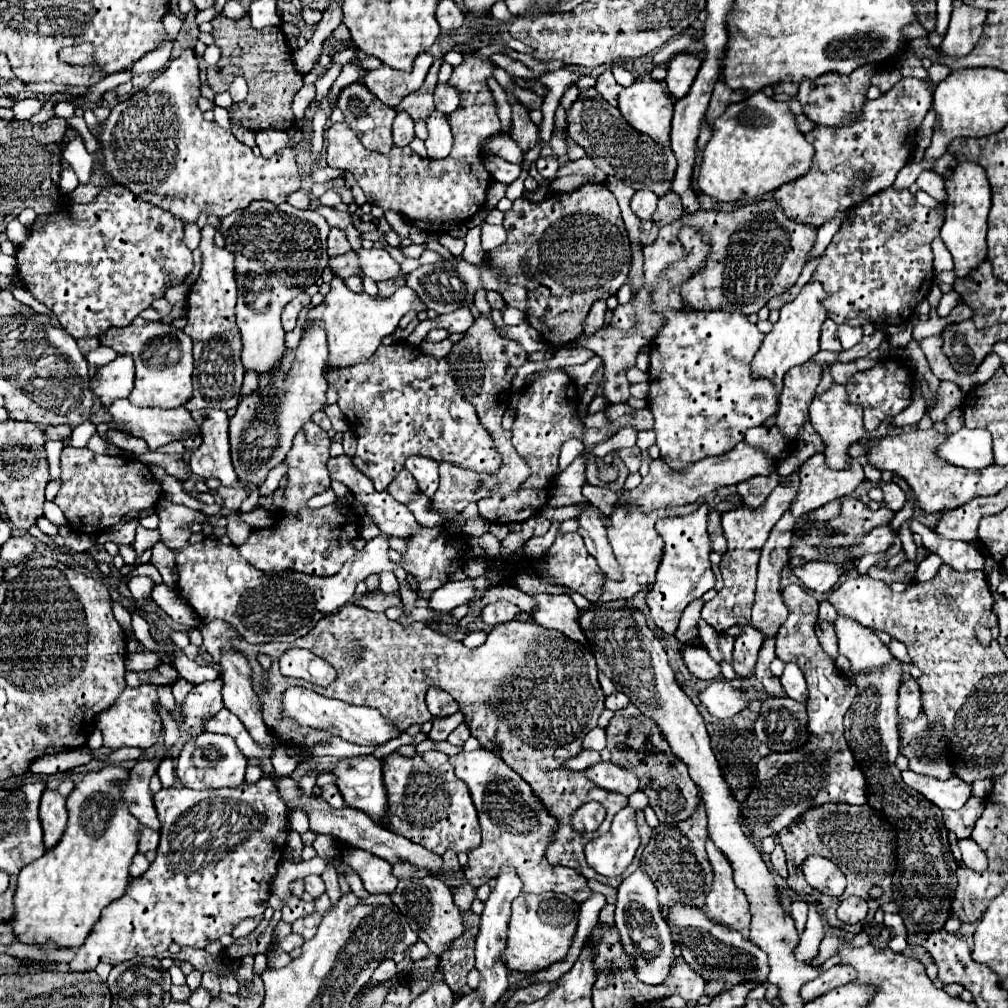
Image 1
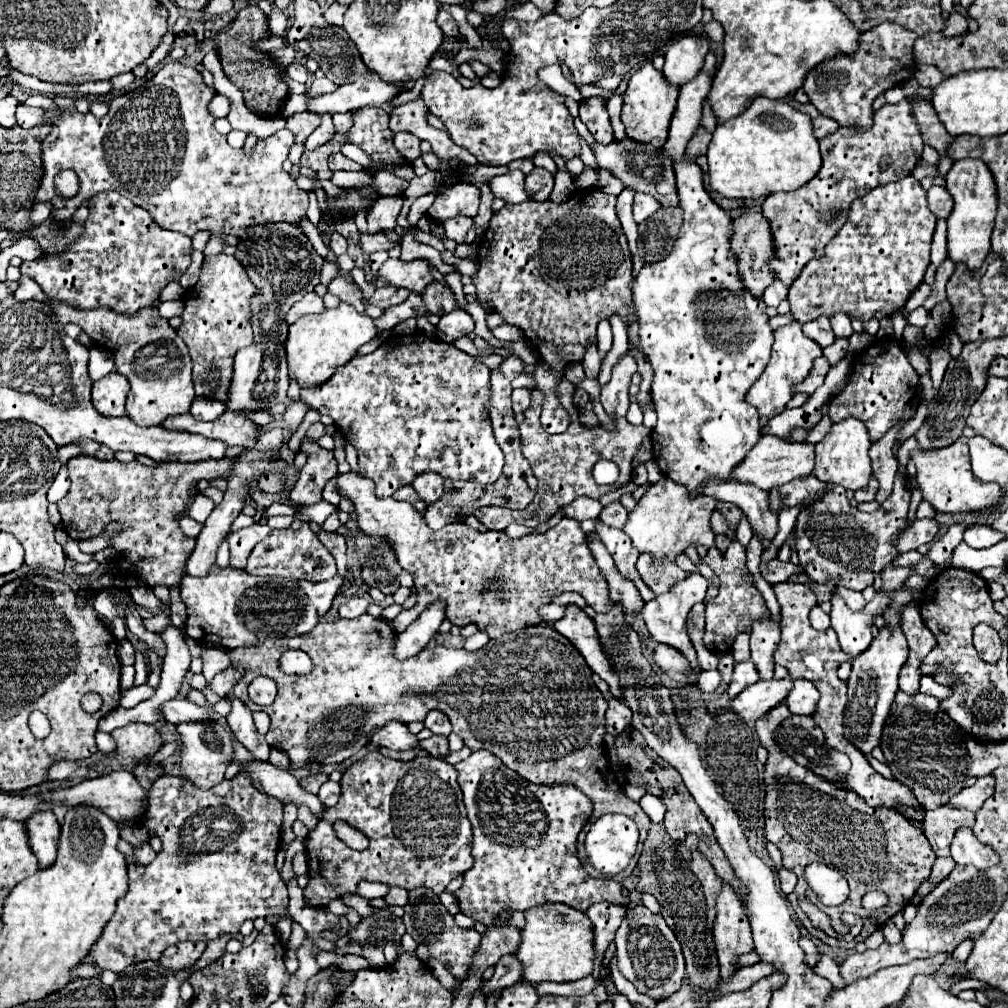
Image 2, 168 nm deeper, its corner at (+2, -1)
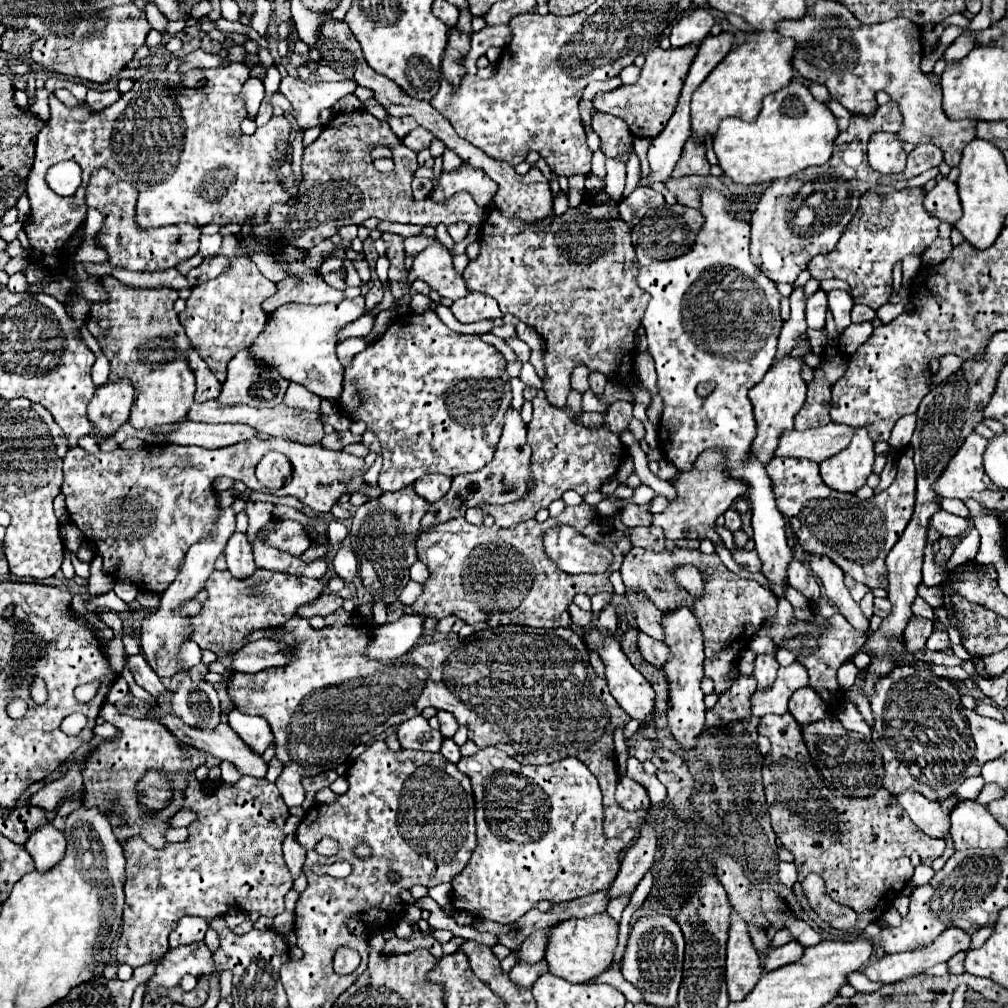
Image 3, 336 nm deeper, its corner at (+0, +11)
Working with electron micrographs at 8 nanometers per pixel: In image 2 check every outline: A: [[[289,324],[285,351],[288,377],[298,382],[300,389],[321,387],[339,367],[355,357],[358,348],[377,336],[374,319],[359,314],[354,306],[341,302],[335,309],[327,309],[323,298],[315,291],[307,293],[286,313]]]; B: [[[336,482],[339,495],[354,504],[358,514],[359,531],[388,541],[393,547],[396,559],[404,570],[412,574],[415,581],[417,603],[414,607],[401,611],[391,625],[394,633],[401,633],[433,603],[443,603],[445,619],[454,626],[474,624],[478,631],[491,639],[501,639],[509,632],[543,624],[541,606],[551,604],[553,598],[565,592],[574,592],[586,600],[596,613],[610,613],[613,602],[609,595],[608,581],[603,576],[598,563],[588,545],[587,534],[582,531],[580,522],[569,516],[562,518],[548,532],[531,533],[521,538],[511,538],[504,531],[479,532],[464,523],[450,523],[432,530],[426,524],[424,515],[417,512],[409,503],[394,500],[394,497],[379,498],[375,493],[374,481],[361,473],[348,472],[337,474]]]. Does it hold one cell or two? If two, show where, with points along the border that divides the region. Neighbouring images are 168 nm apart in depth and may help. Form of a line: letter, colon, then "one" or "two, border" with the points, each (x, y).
A: two, border (326, 310), (319, 313), (302, 315), (289, 324)
B: one

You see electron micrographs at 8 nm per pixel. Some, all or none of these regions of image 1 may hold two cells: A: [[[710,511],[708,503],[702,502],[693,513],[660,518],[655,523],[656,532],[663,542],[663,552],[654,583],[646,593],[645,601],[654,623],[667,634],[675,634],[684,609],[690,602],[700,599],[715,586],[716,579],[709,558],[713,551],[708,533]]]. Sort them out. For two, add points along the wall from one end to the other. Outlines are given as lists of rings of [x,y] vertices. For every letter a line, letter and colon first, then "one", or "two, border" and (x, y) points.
A: one

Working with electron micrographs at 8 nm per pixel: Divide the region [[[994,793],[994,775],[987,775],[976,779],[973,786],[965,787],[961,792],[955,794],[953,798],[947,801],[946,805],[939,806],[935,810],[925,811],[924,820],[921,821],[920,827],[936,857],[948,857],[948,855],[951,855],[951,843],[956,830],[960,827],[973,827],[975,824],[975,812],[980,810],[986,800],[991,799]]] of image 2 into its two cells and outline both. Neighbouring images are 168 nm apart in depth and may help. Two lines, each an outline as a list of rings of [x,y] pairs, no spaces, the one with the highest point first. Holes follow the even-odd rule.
[[[987,775],[976,779],[973,786],[965,787],[961,792],[955,794],[953,798],[947,801],[947,804],[953,807],[964,808],[976,812],[982,808],[986,800],[991,799],[995,793],[994,775]]]
[[[946,804],[925,811],[920,827],[936,857],[948,857],[951,855],[951,843],[956,830],[960,827],[973,827],[974,824],[974,812]]]

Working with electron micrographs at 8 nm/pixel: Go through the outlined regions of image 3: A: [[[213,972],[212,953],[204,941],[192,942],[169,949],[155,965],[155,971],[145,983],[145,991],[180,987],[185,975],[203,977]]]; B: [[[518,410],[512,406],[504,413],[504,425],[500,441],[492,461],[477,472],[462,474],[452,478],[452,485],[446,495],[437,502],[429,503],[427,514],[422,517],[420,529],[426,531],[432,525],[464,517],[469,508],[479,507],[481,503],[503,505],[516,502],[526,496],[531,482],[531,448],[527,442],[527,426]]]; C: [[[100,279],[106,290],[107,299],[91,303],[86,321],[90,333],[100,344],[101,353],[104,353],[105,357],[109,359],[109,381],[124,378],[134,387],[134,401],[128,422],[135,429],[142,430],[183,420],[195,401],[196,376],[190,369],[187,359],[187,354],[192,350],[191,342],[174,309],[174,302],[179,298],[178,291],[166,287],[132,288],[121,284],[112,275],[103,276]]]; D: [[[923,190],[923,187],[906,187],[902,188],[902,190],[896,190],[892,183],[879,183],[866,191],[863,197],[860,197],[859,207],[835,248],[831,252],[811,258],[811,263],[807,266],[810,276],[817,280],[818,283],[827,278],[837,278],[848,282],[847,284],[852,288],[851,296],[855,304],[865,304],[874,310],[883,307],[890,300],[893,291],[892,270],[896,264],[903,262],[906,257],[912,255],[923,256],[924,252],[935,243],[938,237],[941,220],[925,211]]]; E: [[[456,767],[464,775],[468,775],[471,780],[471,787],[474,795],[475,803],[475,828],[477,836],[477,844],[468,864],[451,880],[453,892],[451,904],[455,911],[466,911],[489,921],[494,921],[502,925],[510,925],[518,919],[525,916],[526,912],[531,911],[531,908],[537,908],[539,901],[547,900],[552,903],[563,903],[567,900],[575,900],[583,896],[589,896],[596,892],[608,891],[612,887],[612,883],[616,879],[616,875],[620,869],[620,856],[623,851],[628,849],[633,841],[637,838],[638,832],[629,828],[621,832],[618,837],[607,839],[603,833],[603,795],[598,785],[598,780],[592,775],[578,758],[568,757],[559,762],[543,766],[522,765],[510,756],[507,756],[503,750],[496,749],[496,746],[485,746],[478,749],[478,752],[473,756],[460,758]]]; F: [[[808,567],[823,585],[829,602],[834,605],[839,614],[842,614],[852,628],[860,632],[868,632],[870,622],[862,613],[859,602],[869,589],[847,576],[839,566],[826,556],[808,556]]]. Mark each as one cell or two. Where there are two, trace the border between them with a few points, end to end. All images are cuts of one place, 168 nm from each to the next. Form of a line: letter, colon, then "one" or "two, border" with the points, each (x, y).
A: one
B: one
C: one
D: one
E: one
F: two, border (846, 575), (844, 577), (845, 587), (858, 603)

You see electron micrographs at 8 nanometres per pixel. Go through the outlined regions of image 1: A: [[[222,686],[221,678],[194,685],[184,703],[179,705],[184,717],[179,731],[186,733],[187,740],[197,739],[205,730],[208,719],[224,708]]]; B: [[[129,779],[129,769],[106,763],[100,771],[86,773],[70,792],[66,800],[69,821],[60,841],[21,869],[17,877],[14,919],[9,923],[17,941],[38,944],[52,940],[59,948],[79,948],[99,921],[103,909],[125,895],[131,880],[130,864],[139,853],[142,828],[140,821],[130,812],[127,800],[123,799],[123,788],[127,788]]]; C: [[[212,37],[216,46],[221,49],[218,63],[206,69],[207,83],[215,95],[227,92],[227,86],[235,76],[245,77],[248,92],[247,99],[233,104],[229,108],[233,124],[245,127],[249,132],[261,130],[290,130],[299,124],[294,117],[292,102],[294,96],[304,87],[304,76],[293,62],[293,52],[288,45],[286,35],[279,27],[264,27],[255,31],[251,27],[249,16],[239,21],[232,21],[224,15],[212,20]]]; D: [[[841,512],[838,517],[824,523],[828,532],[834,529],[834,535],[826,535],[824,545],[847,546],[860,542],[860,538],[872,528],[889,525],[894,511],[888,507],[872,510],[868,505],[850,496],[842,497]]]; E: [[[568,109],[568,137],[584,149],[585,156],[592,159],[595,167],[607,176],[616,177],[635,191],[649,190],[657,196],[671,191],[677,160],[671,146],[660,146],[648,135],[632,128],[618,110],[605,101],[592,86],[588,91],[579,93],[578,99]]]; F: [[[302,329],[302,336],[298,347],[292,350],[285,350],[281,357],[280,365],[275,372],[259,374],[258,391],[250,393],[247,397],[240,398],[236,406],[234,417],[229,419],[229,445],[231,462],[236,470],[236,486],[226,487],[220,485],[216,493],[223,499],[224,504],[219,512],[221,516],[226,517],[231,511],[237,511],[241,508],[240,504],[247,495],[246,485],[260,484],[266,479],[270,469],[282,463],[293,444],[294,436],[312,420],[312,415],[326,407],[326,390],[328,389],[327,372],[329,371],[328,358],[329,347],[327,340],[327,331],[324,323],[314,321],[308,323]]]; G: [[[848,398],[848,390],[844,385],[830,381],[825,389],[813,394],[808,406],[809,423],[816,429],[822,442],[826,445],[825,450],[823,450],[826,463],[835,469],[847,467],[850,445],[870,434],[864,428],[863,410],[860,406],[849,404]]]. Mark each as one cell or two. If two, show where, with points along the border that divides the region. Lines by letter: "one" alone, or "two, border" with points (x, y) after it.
A: one
B: one
C: one
D: one
E: one
F: one
G: one

